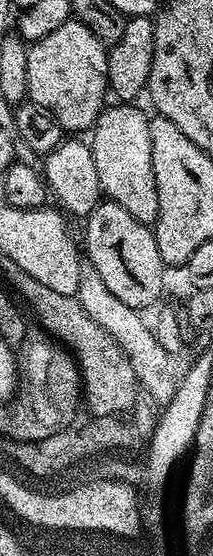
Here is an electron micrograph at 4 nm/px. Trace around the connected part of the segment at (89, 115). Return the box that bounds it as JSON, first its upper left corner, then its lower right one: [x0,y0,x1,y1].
[27,20,109,131]

